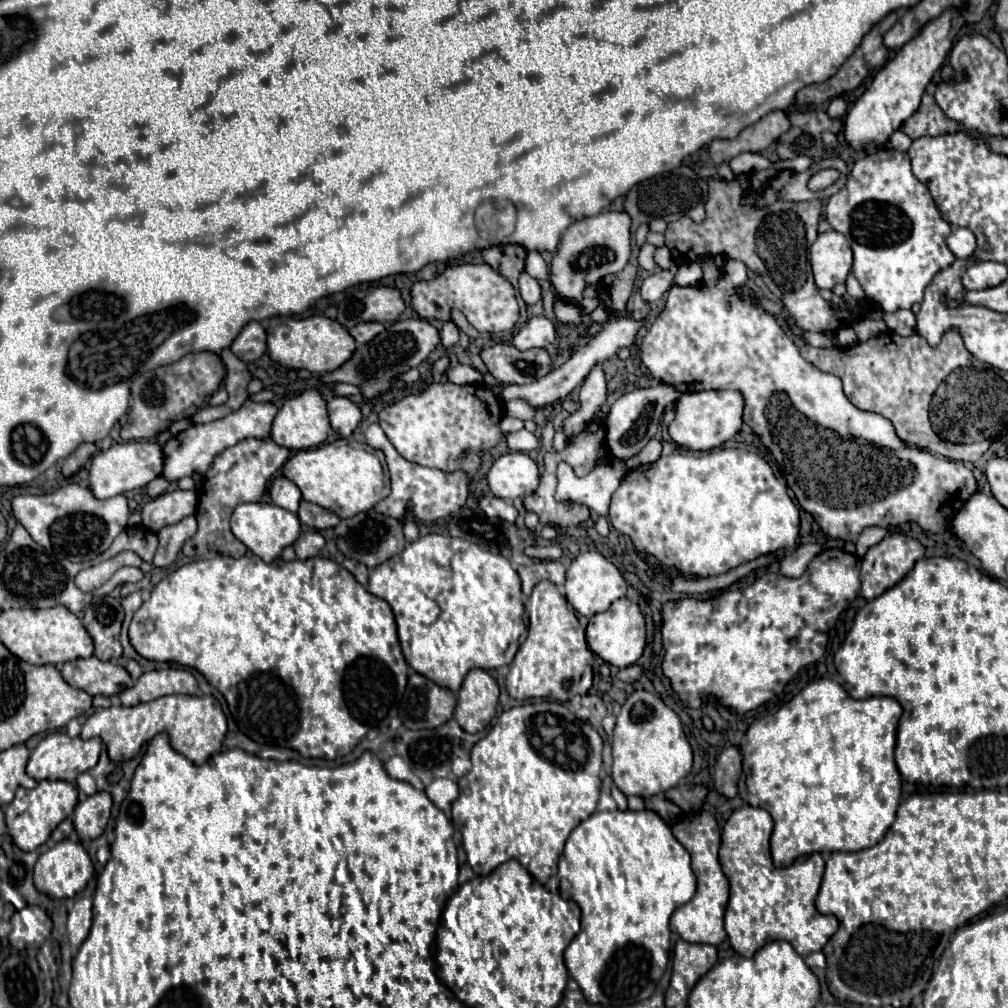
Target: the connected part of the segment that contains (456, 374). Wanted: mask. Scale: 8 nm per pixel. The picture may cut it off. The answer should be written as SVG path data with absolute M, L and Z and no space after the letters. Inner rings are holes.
M457 364L457 366L449 368L447 378L453 384L477 384L477 382L481 382L481 374L475 368L463 366L463 364Z

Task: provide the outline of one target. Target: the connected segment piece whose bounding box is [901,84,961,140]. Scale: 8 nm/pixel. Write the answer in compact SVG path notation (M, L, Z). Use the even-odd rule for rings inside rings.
M929 84L917 112L901 126L901 130L911 140L919 136L941 136L947 132L957 132L961 128L959 124L955 124L955 120L947 120L947 116L943 116L943 110L935 104L933 94L935 94L935 84Z

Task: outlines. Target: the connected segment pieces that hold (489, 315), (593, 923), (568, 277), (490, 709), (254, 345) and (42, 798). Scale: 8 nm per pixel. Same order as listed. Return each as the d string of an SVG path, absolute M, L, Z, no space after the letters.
M459 264L449 266L443 274L433 280L421 280L411 286L411 308L423 320L451 320L451 310L459 308L469 324L479 332L503 332L511 330L519 320L519 306L515 300L513 286L495 272L489 264Z
M643 810L643 812L595 812L591 818L587 818L585 822L581 822L571 836L567 838L565 844L565 852L558 861L558 876L560 880L559 892L562 898L573 900L579 904L581 908L581 932L573 938L573 942L567 946L565 950L565 966L569 976L579 984L583 996L587 1002L591 1004L609 1004L609 1006L631 1006L635 1002L641 1002L645 998L649 998L655 992L657 982L661 980L661 976L667 970L667 962L670 960L672 952L671 930L669 927L671 914L677 906L689 902L695 894L695 874L691 872L691 856L689 852L675 840L675 836L671 834L669 826L651 810Z
M601 212L597 216L577 220L571 224L571 228L567 228L551 262L553 268L549 276L549 282L553 284L559 298L581 304L587 284L597 284L607 274L617 274L625 268L631 256L629 226L631 218L625 212Z
M471 670L471 672L467 672L465 682L459 690L459 716L457 716L457 708L455 708L455 720L459 722L459 726L465 732L481 732L495 716L497 700L499 700L497 682L485 670Z
M249 322L231 344L231 352L235 352L235 356L239 356L239 360L243 360L245 364L259 360L265 354L265 350L267 338L259 322Z
M41 780L37 788L25 790L19 788L15 792L15 800L5 806L5 818L7 818L7 830L13 838L13 842L21 850L35 850L41 844L47 842L51 832L73 814L77 804L77 786L65 780Z

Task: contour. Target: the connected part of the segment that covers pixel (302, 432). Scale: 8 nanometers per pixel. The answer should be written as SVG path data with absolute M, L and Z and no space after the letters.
M305 390L303 394L289 398L277 412L271 426L271 438L275 440L275 444L289 450L307 450L319 446L321 442L327 440L329 432L331 432L331 424L327 416L327 404L317 390Z

